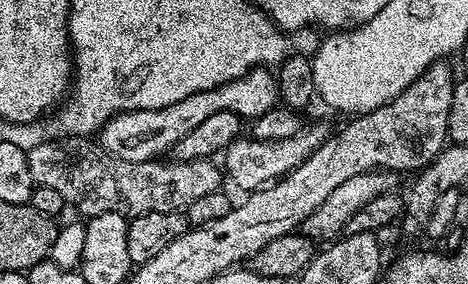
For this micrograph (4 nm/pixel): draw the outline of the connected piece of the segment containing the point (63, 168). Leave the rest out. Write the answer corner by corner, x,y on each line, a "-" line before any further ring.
56,137
46,139
41,145
37,145
31,151
27,152
27,161
29,165
29,173
33,177
36,187
44,187
45,189
57,189
57,193
61,193
64,204
68,208
76,207
83,214
83,217
100,215
101,213
121,213
127,220
135,219
138,215
144,215
152,211
153,213
169,213
170,211
186,212
189,205
193,205
193,201
198,201
200,197
205,197
205,193
213,193
220,190
219,175
221,179
221,167
218,162
211,159
194,159
193,161
152,161
150,163
134,163
133,161
121,161
117,157
113,157
109,152
103,150
98,142
92,141
87,137

